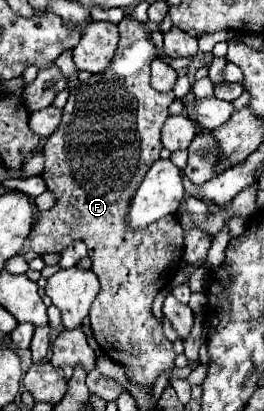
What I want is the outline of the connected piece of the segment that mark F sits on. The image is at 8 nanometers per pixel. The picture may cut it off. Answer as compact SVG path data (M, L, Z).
M126 16L126 18L118 24L118 28L120 28L120 42L118 42L118 48L116 48L116 54L114 54L110 66L108 66L104 72L94 74L90 80L82 82L76 90L70 92L70 98L68 98L68 102L66 102L66 106L64 106L64 116L62 116L62 122L60 122L58 130L56 130L52 136L48 136L48 140L46 140L46 146L44 146L44 150L42 150L42 154L44 154L44 172L42 172L42 178L44 178L48 190L56 196L56 204L54 204L50 210L38 214L38 218L36 218L34 226L32 226L30 246L32 246L32 250L34 250L36 254L48 254L48 252L62 252L62 250L64 250L70 242L74 242L74 240L86 242L86 246L88 246L88 258L92 260L92 268L90 268L90 270L92 270L92 272L98 276L98 280L100 280L100 292L98 292L98 296L96 296L96 300L94 300L94 304L92 304L92 308L90 308L90 326L92 326L94 338L96 338L96 342L100 344L100 348L104 350L104 354L106 354L110 360L114 360L116 364L122 364L122 366L126 366L126 368L132 370L132 374L130 374L130 378L128 378L132 384L148 388L148 386L154 386L156 378L158 378L164 370L174 368L174 358L176 358L176 354L174 354L174 350L172 350L172 342L170 342L170 340L164 336L164 332L162 332L162 322L156 320L154 314L152 314L152 300L154 300L154 296L156 296L158 290L162 290L162 288L168 286L168 262L170 262L170 280L174 278L174 274L176 274L178 268L180 268L184 232L182 232L182 226L180 226L180 222L178 222L176 216L166 216L166 218L162 218L162 222L150 224L148 230L142 230L142 234L134 234L134 232L126 226L124 214L126 214L126 208L128 208L128 204L130 204L130 198L134 196L136 188L138 188L140 182L144 180L146 172L148 172L150 166L160 158L160 150L162 150L160 132L162 132L162 124L164 124L166 118L170 116L170 114L168 114L168 106L172 104L174 94L172 94L172 92L162 94L162 92L156 92L156 90L150 86L150 62L158 56L158 50L156 50L156 46L154 46L152 40L150 40L150 28L148 28L146 24L140 24L140 22L132 20L130 16Z

